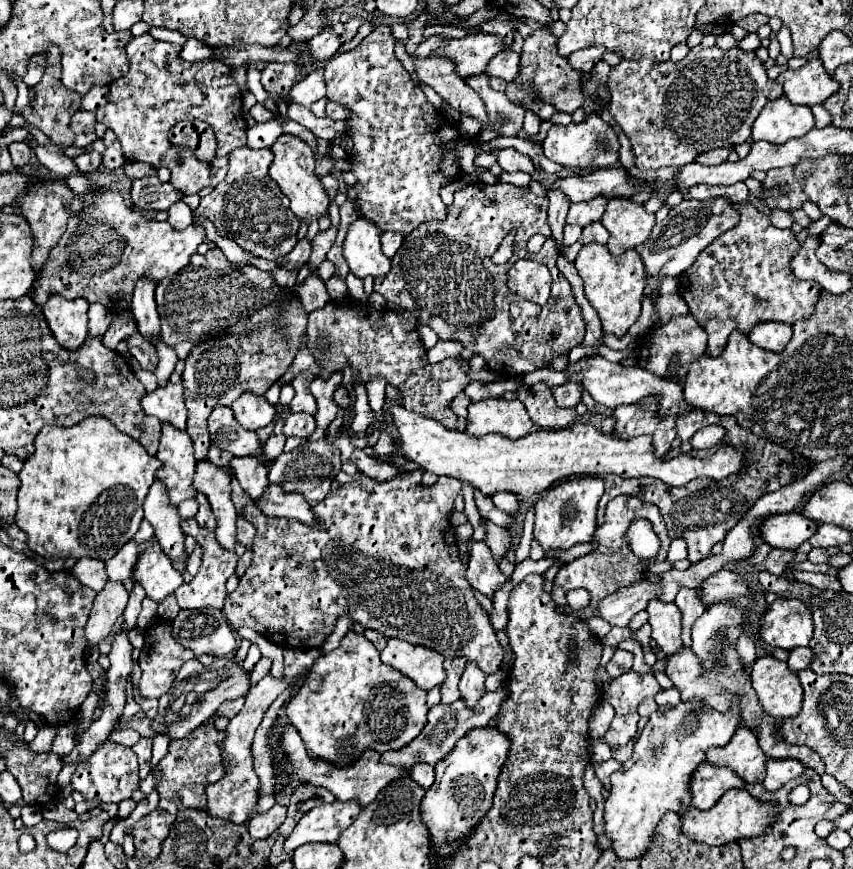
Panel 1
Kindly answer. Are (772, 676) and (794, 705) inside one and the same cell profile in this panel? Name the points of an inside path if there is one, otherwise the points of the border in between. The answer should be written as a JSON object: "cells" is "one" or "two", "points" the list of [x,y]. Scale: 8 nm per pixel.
{"cells":"one","points":[[784,691]]}

